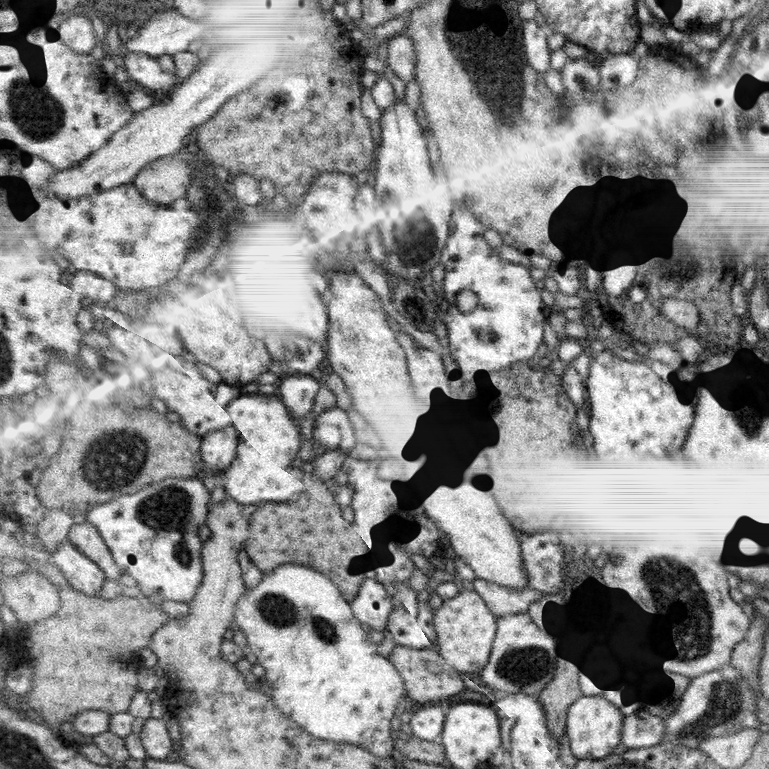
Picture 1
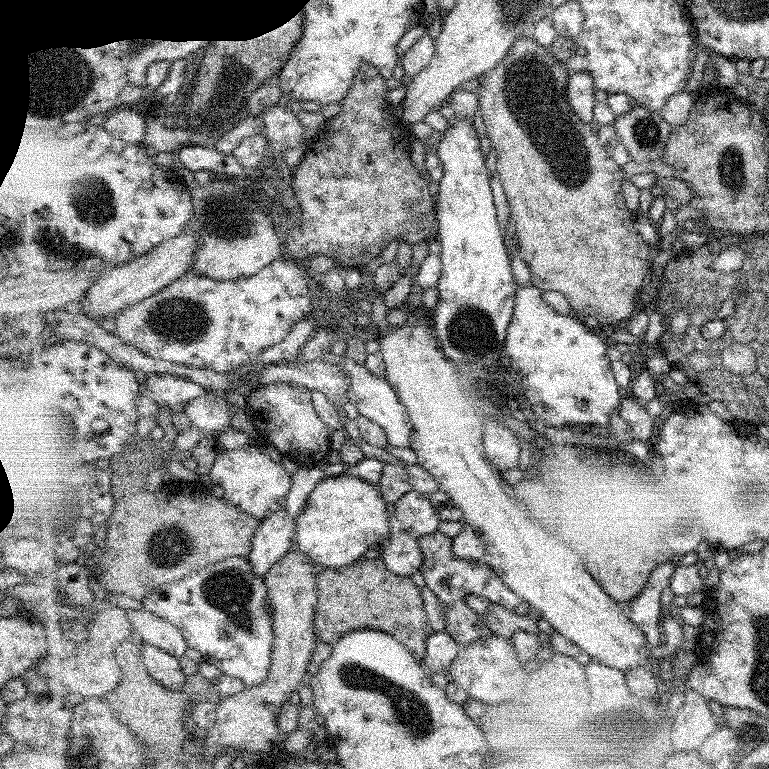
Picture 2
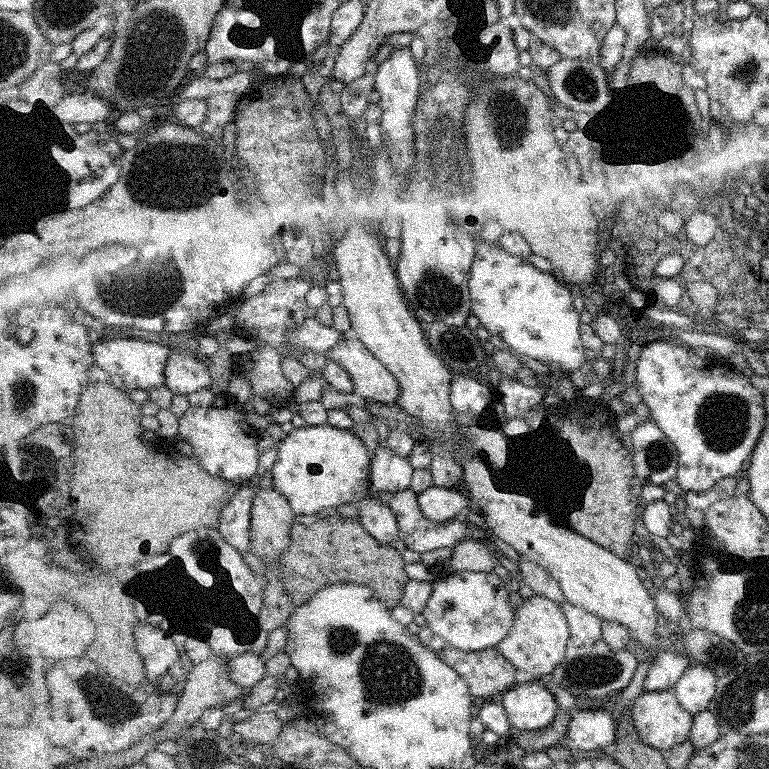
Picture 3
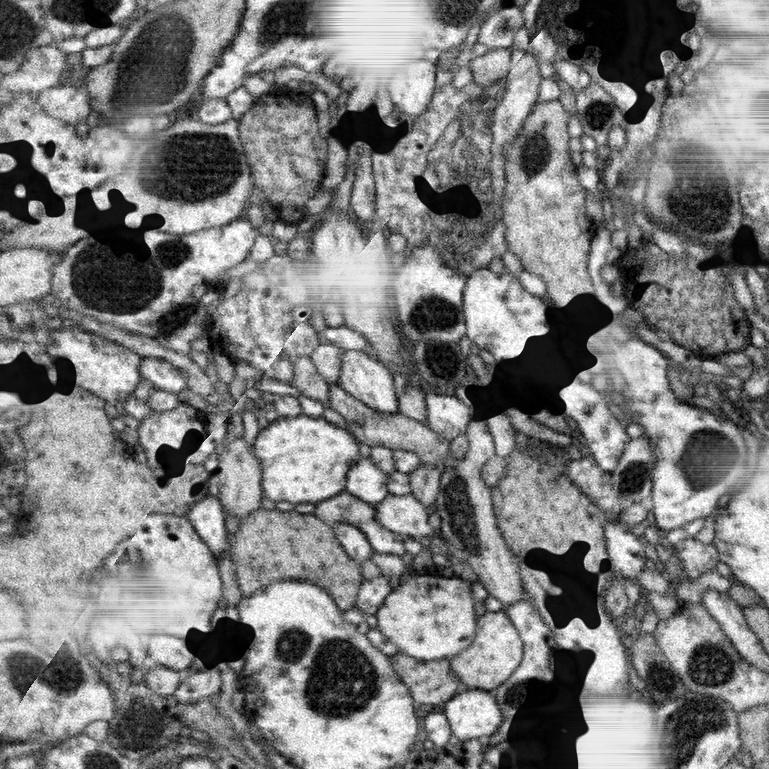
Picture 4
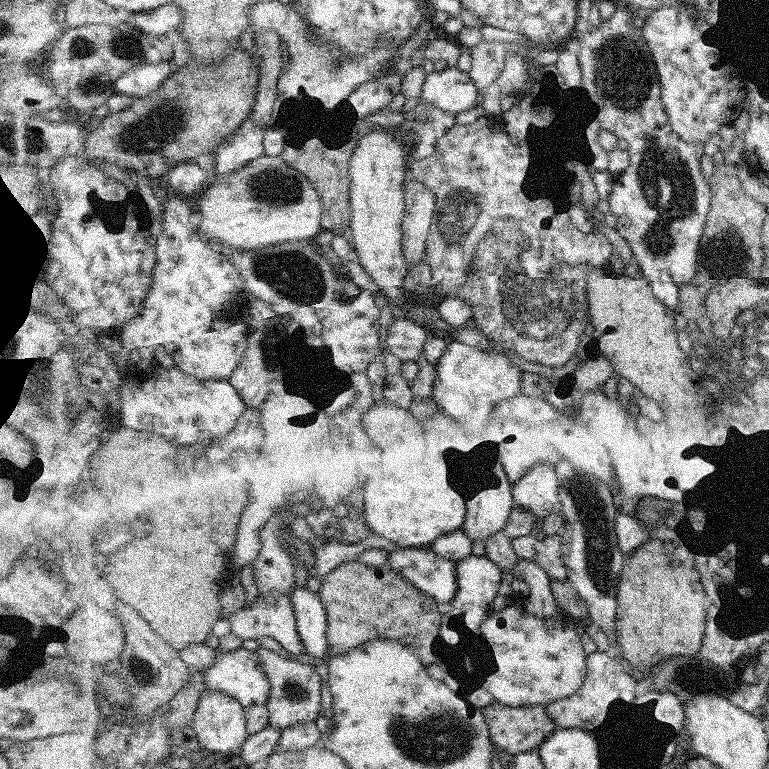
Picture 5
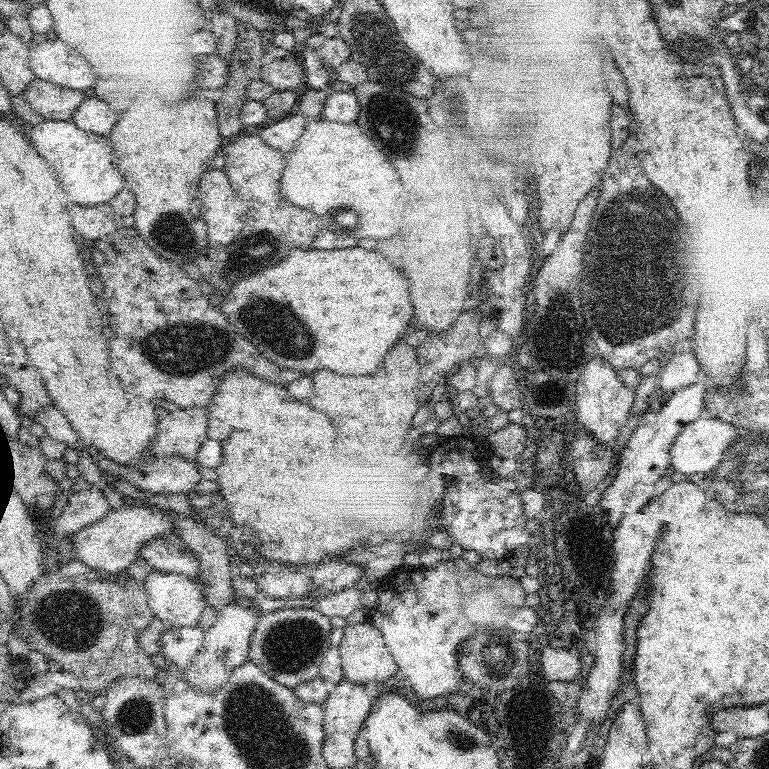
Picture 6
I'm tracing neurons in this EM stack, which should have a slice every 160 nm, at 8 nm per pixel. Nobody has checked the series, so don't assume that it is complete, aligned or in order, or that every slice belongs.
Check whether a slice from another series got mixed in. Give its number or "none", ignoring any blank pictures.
6

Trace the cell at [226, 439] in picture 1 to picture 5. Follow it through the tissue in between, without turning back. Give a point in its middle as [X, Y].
[310, 609]

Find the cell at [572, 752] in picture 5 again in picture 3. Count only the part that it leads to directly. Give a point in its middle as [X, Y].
[530, 705]

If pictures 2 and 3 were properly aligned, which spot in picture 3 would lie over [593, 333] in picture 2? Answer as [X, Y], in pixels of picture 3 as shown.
[554, 273]

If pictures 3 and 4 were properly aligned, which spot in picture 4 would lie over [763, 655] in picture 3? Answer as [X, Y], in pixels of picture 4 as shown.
[713, 694]

